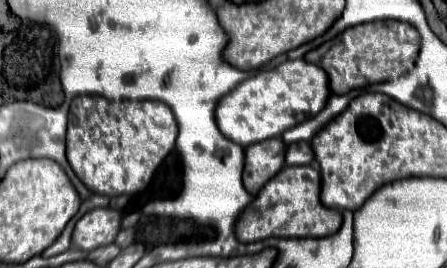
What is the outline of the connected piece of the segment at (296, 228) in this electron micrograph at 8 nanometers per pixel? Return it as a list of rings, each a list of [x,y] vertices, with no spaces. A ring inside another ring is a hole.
[[[314,165],[284,167],[244,209],[236,223],[236,235],[242,243],[262,241],[268,237],[322,237],[332,235],[342,225],[342,213],[328,209],[320,201],[320,171]]]

